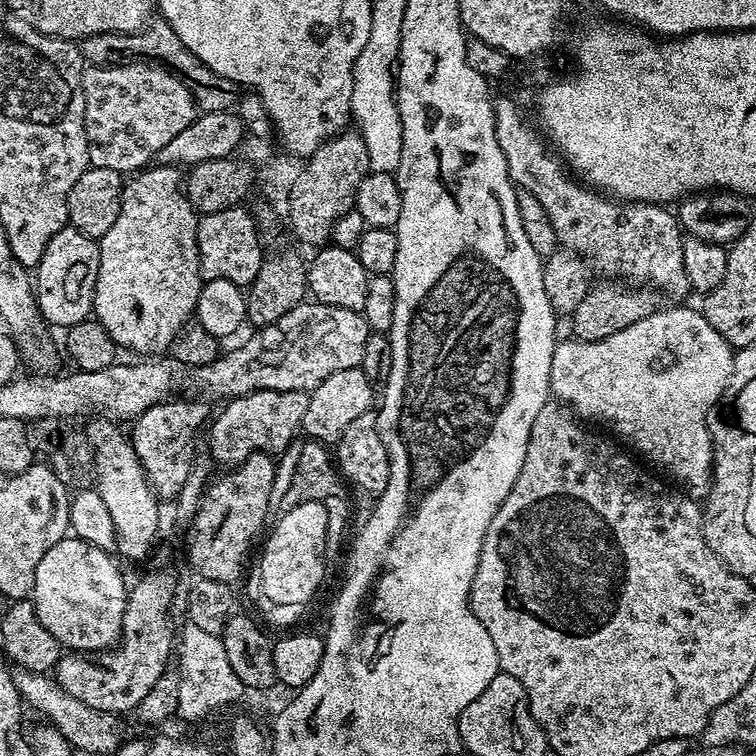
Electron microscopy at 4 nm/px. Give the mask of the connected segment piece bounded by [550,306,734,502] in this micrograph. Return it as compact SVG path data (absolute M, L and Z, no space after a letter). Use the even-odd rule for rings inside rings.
M684 306L672 307L676 308L661 307L646 318L634 322L634 326L628 326L626 330L618 330L618 334L610 334L610 338L602 338L601 340L561 339L556 345L554 358L550 362L550 382L552 383L550 392L559 403L571 409L581 421L593 420L596 424L605 424L613 432L613 434L611 433L613 437L621 436L625 440L623 443L633 453L641 452L649 460L647 463L653 469L661 468L661 470L656 470L663 473L673 485L683 489L693 500L700 502L707 497L708 489L712 487L712 435L708 429L708 415L712 413L728 385L728 379L732 373L734 349L726 342L726 338L722 338L722 334L718 334L718 330L714 330L714 326L710 326L710 322L706 322L703 311L696 309L695 312L692 308L680 308Z

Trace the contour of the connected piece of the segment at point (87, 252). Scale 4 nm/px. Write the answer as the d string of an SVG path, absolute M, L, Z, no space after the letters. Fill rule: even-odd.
M71 226L64 228L54 238L50 238L50 246L46 246L46 254L42 254L40 263L34 269L34 291L36 304L40 315L49 325L61 324L61 329L68 329L71 324L77 324L93 315L92 303L96 293L96 279L100 265L100 246L93 237L82 234Z

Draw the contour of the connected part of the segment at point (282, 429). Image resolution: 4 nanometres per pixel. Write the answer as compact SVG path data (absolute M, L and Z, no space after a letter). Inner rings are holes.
M258 390L245 396L233 396L211 421L208 448L212 456L224 466L235 466L250 458L252 452L279 454L292 440L297 439L306 418L309 393Z

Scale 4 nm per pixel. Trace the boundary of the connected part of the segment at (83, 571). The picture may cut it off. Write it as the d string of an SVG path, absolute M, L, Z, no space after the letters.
M65 538L50 546L42 562L38 562L30 599L36 605L36 613L42 626L46 626L46 630L50 630L50 634L54 634L54 638L58 638L58 642L65 649L75 650L80 654L102 652L120 640L129 589L126 584L124 588L124 576L112 558L112 552L102 550L98 546L90 546L85 540Z

